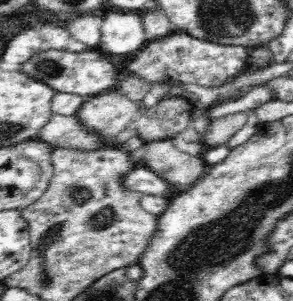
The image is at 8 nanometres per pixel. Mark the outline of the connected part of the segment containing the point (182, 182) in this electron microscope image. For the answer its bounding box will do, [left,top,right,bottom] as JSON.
[140,139,208,191]

